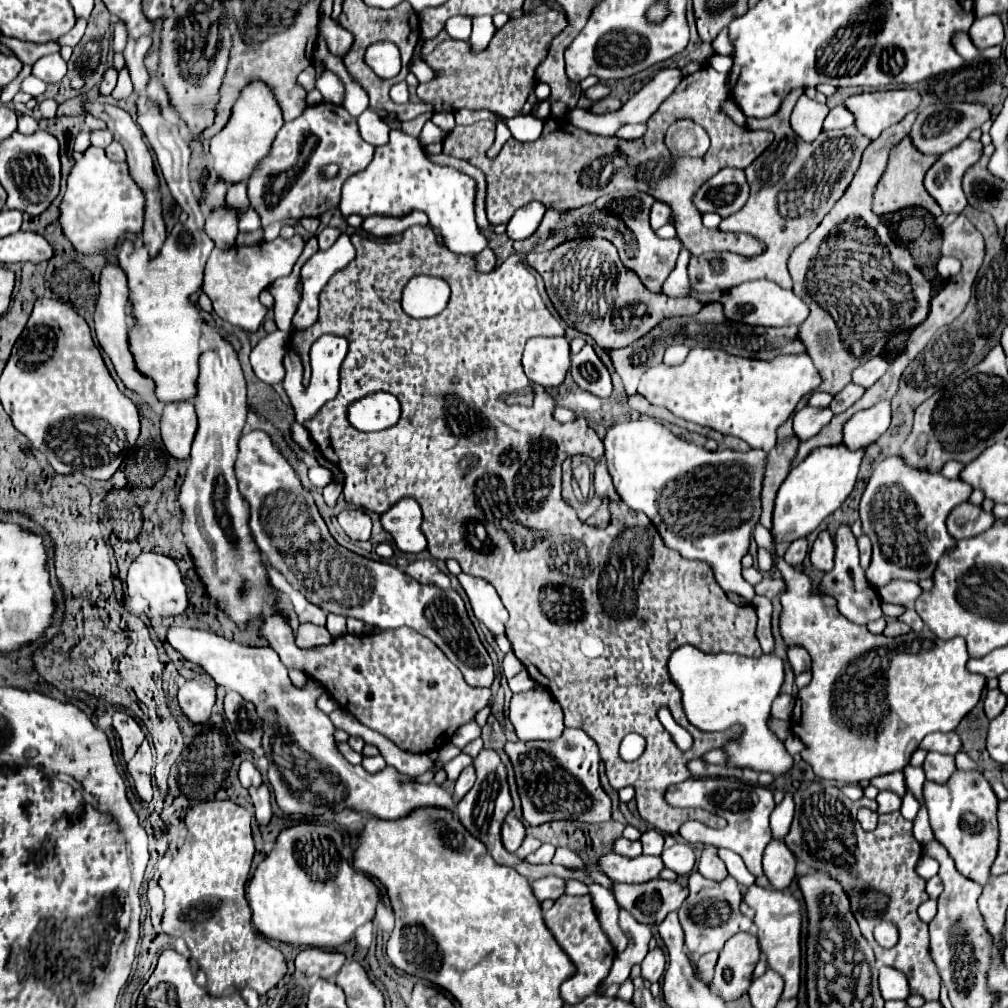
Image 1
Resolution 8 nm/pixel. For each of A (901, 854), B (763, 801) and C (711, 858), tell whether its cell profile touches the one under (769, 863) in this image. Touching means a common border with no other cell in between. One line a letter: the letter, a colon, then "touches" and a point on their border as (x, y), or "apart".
A: touches (789, 848)
B: touches (762, 855)
C: apart

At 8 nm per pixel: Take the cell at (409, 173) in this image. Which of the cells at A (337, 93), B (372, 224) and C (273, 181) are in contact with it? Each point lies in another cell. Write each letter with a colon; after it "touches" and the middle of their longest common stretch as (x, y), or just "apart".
A: apart
B: touches (400, 216)
C: touches (354, 174)

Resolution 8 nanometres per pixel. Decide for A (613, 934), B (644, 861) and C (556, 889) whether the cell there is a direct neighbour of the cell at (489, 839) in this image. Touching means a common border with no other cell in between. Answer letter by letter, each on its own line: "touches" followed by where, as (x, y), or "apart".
A: touches (599, 884)
B: touches (604, 875)
C: touches (548, 876)

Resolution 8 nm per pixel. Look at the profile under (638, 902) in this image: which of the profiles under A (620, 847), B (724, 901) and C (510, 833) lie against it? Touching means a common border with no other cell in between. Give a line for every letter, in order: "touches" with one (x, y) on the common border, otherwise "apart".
A: apart
B: touches (684, 898)
C: apart

